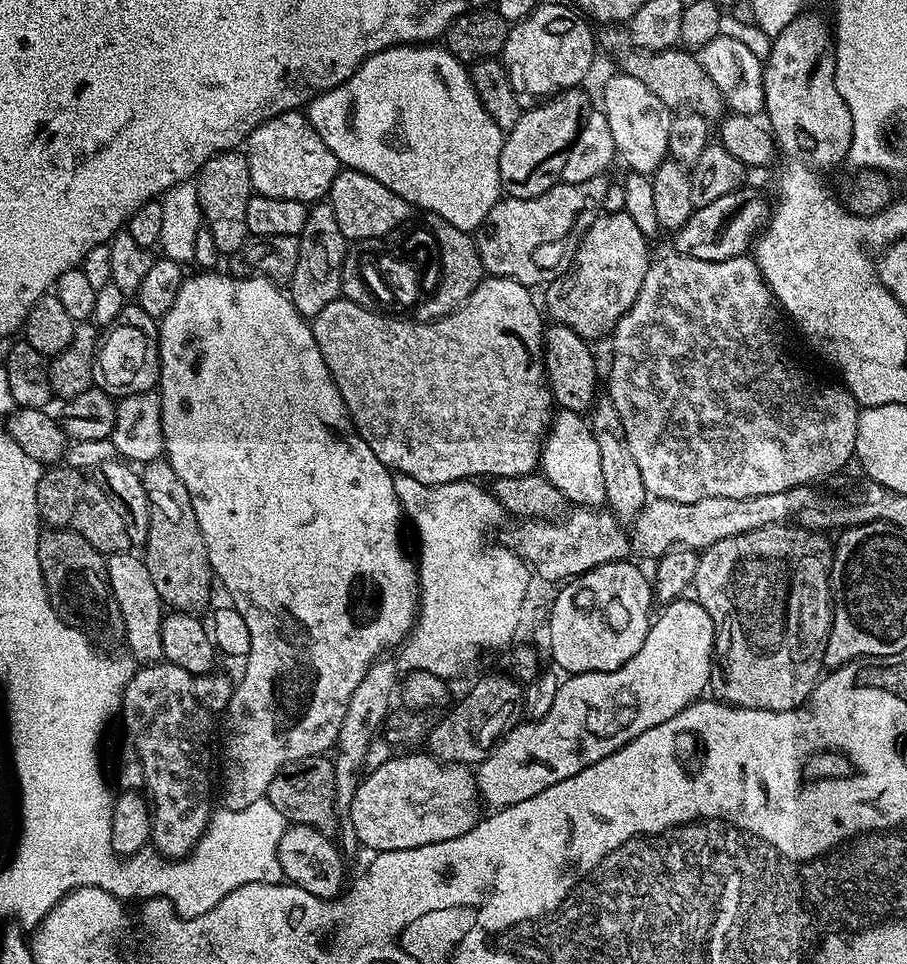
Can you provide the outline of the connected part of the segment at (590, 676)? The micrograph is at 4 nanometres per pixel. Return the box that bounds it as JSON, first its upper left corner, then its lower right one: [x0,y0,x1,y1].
[476,598,716,808]

